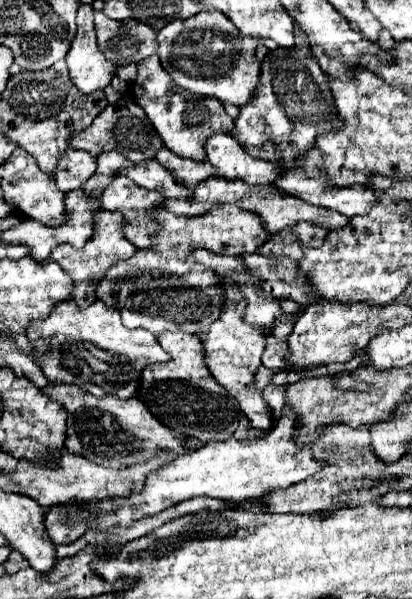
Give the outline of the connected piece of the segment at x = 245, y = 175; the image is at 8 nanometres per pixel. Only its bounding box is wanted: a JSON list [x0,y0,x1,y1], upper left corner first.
[205,134,279,184]

